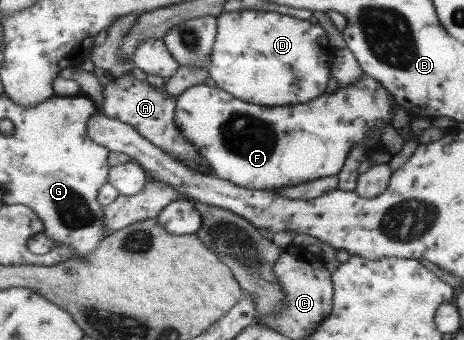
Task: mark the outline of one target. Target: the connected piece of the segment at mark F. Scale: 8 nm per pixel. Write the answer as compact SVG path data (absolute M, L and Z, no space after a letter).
M363 73L362 77L356 82L356 85L347 85L346 87L336 87L333 93L325 92L323 95L314 98L306 103L298 105L283 105L283 106L260 106L255 103L245 102L240 98L235 98L232 94L229 94L226 90L221 90L219 87L211 87L205 84L196 84L190 86L187 90L184 90L176 98L175 110L175 123L179 127L179 131L183 133L183 137L199 151L206 164L212 168L213 173L222 180L231 182L236 186L245 189L257 189L257 190L279 190L283 187L297 186L299 184L307 183L308 181L316 180L317 178L324 178L329 176L339 176L340 171L343 168L344 162L346 161L351 147L355 145L361 145L365 147L365 134L369 129L377 129L381 132L383 127L387 126L387 123L391 121L391 113L393 113L394 106L392 105L393 96L389 94L388 90L379 82L376 81L370 74Z

